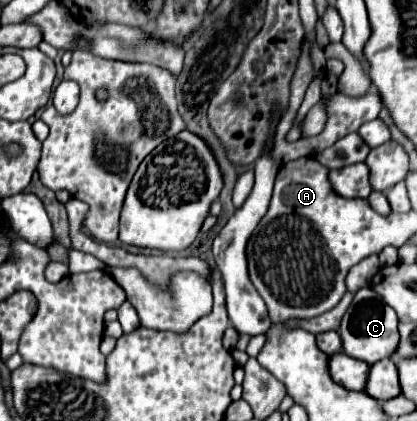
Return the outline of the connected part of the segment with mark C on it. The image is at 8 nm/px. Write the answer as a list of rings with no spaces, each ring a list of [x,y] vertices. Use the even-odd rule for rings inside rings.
[[[369,286],[361,288],[355,296],[353,302],[349,304],[349,310],[345,312],[341,320],[341,342],[343,342],[343,352],[351,358],[365,360],[367,364],[375,364],[383,358],[389,358],[399,342],[399,332],[397,332],[397,314],[391,306],[387,306],[379,294],[375,294]]]

